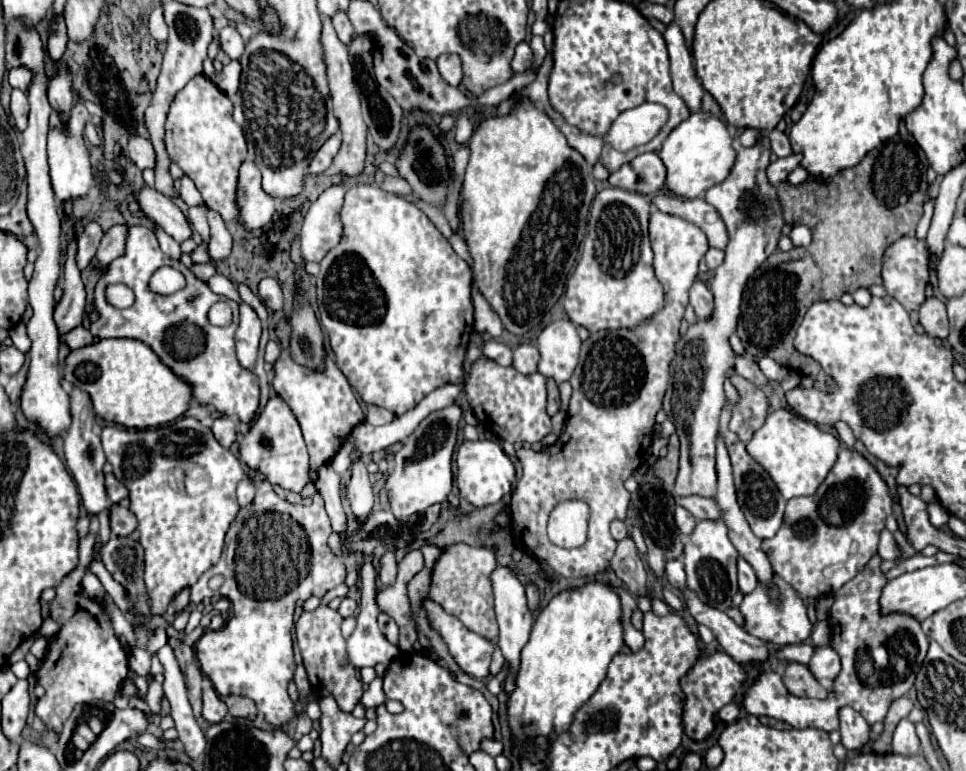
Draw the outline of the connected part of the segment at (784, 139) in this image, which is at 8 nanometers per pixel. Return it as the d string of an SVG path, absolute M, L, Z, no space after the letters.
M772 130L770 134L768 134L768 138L770 138L770 146L772 146L772 152L776 154L776 156L788 156L788 154L792 154L792 146L790 146L790 140L788 140L788 136L784 134L784 132L780 132L780 130Z

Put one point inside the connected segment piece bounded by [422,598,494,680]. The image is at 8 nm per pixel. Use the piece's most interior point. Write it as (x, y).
(472, 652)

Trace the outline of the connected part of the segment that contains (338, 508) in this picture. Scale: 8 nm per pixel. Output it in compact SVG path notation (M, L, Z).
M328 462L316 470L314 486L326 502L326 512L332 520L334 532L342 534L346 530L346 514L344 514L342 502L340 502L340 476L332 470L332 466Z

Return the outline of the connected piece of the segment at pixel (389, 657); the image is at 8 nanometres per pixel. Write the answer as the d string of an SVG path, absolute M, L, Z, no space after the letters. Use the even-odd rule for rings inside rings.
M364 556L364 564L360 568L362 578L362 602L360 602L360 614L358 624L352 636L348 638L348 660L354 668L364 666L376 666L376 664L390 664L400 650L390 644L384 634L378 630L378 614L374 594L376 594L376 572L372 568L370 556Z

